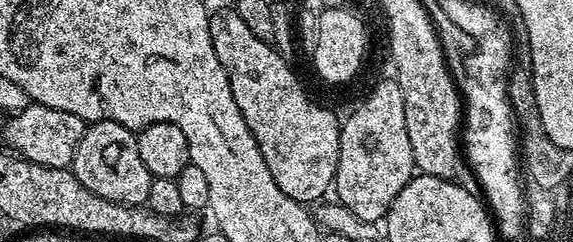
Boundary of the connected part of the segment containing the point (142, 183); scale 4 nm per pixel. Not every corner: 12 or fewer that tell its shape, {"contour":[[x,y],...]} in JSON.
{"contour":[[95,120],[72,171],[100,198],[149,201],[152,177],[138,137]]}

